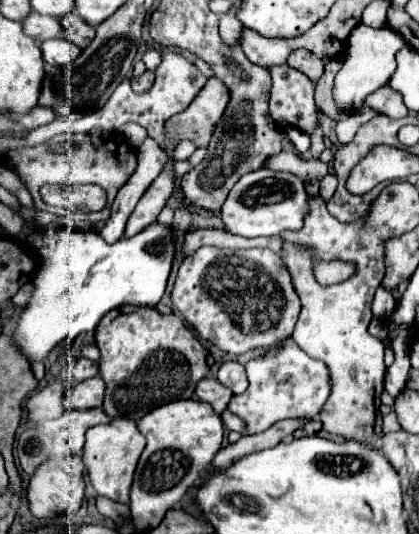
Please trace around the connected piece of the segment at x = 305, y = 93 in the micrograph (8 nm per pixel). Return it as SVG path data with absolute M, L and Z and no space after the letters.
M289 65L267 67L267 71L271 73L272 79L269 112L273 119L283 119L307 135L315 133L321 127L321 121L313 101L313 81Z

